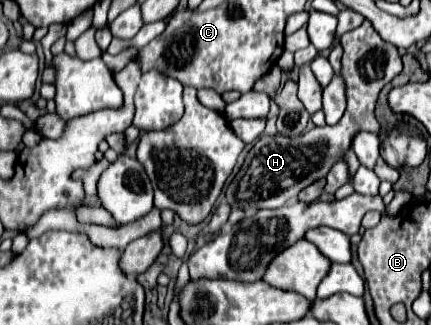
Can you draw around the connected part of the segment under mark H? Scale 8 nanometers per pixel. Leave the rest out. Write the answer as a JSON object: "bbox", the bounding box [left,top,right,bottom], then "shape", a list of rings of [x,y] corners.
{"bbox":[225,21,403,213],"shape":[[[365,21],[359,29],[353,29],[341,37],[343,45],[343,79],[347,85],[347,111],[337,125],[313,127],[299,137],[283,135],[261,135],[257,143],[247,153],[233,185],[227,187],[225,199],[233,209],[243,209],[245,213],[255,213],[259,209],[277,209],[285,201],[293,199],[307,185],[325,177],[333,163],[343,161],[345,151],[351,149],[353,135],[357,131],[379,133],[379,121],[375,117],[375,105],[379,91],[403,69],[401,55],[397,47],[385,43],[381,35]]]}

